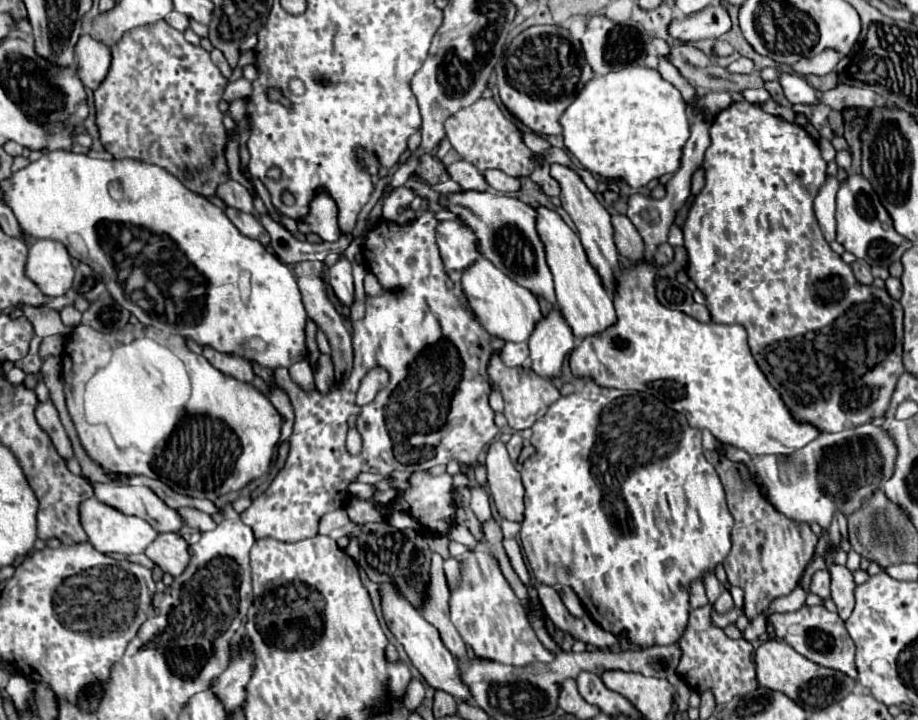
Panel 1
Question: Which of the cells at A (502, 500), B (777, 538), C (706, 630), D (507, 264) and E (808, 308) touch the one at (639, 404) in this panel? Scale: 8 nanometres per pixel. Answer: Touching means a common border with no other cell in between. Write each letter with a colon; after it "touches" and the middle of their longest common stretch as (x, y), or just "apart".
A: touches (523, 494)
B: touches (725, 499)
C: touches (686, 627)
D: apart
E: apart

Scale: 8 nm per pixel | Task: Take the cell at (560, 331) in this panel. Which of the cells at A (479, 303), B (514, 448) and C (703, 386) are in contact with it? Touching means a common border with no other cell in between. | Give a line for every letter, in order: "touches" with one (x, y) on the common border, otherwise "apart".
A: touches (533, 327)
B: apart
C: touches (568, 356)

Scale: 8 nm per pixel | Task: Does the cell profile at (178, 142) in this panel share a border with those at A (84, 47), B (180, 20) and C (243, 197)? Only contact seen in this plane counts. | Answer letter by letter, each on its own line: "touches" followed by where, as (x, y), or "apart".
A: touches (107, 70)
B: touches (172, 27)
C: touches (219, 185)

